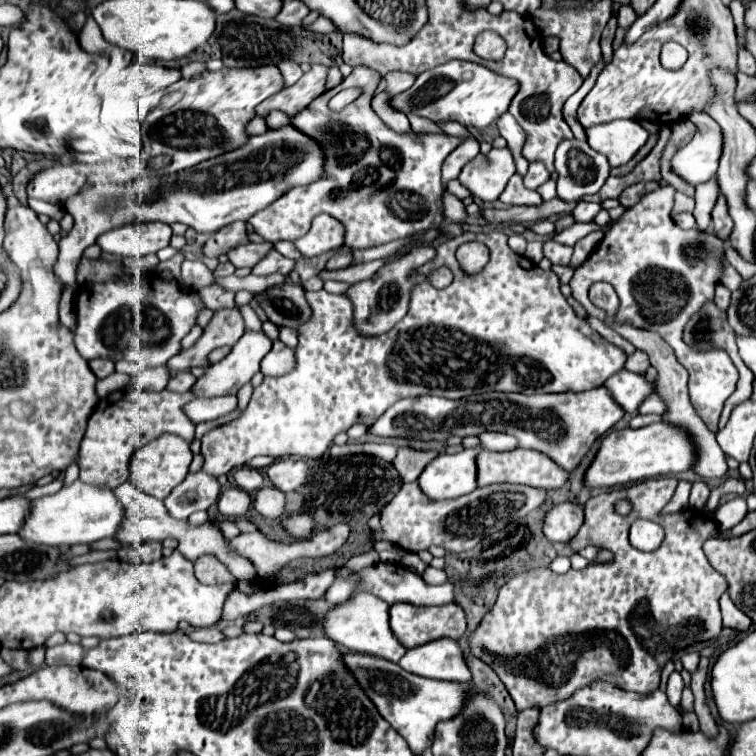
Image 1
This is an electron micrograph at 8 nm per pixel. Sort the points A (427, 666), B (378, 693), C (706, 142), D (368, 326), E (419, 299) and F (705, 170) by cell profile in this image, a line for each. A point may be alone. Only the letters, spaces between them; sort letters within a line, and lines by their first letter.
A
B
C F
D
E

